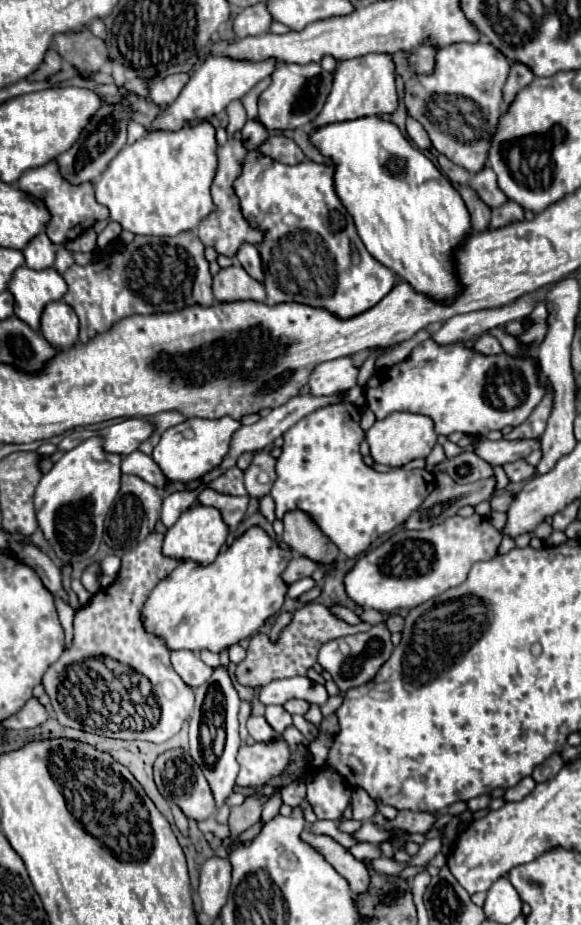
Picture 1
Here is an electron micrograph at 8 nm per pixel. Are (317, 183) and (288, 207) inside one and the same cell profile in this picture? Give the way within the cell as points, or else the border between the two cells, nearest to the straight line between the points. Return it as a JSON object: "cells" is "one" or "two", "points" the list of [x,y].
{"cells":"one","points":[[286,183]]}

